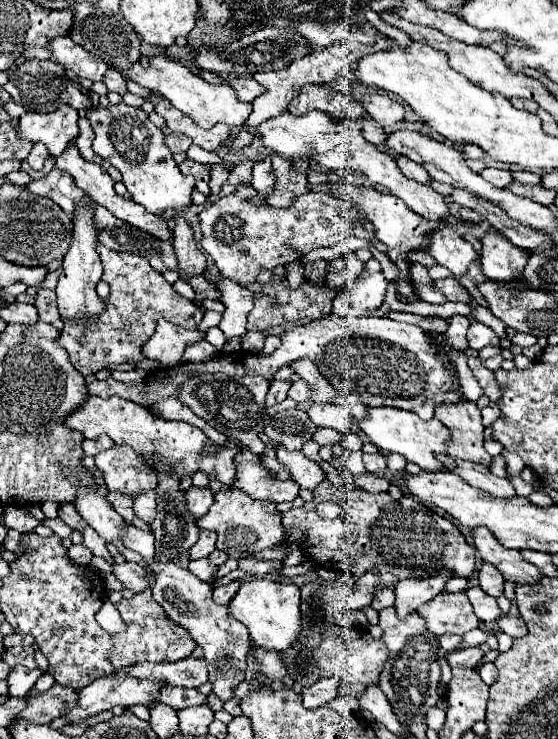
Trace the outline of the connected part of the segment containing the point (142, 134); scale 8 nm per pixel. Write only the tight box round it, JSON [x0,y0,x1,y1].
[87,102,195,216]

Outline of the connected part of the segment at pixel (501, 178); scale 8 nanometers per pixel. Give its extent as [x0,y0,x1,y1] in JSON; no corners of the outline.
[481,168,513,188]

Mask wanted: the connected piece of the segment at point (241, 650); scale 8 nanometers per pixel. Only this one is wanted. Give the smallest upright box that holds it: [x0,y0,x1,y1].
[123,524,249,702]

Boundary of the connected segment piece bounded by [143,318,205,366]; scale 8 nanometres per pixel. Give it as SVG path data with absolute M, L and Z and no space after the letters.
M167 320L157 322L157 330L151 340L143 346L145 358L159 360L163 366L177 366L189 344L195 344L205 338L201 330L183 330Z

